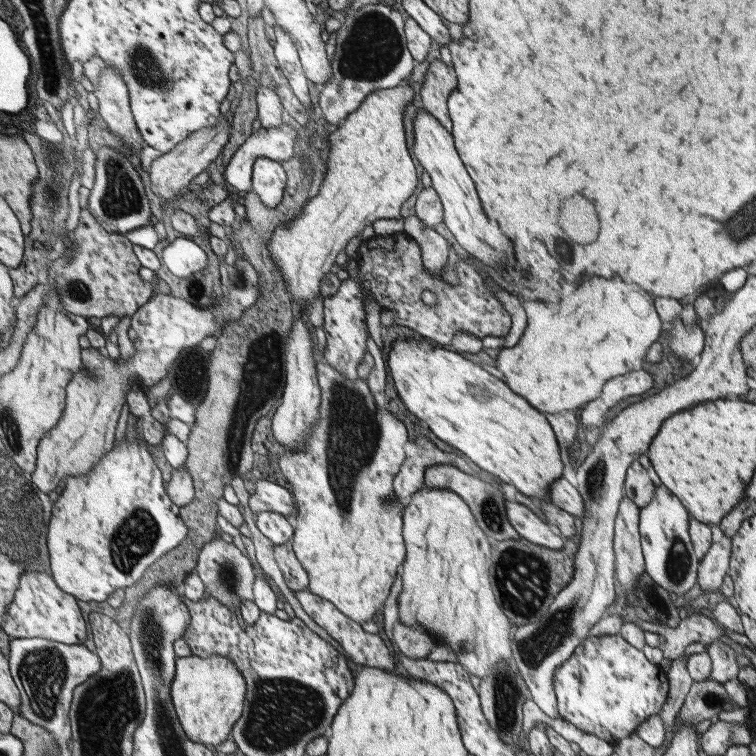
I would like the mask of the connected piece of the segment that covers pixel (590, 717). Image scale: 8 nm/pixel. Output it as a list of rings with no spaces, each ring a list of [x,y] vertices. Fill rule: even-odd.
[[[619,634],[586,637],[575,653],[555,670],[553,685],[559,716],[577,726],[582,733],[592,734],[611,745],[635,733],[649,717],[658,715],[668,698],[666,672]]]

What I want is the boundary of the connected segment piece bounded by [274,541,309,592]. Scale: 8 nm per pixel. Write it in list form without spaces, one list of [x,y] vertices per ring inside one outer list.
[[[291,541],[276,544],[274,556],[283,572],[284,580],[287,582],[286,586],[294,592],[306,590],[309,586],[309,573],[295,557]]]

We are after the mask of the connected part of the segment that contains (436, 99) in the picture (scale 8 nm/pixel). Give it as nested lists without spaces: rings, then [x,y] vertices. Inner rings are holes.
[[[441,59],[434,60],[427,70],[420,93],[423,108],[433,114],[434,118],[439,119],[450,132],[452,132],[452,122],[446,102],[452,90],[456,88],[456,82],[457,74],[453,65],[448,66]]]

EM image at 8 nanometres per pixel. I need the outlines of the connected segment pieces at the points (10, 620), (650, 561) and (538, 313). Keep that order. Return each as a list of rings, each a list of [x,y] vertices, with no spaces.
[[[34,571],[24,574],[17,598],[10,605],[3,628],[11,639],[46,638],[56,642],[86,644],[88,622],[79,599],[67,594],[54,578],[53,573]]]
[[[664,486],[656,488],[654,500],[639,510],[639,534],[645,558],[645,572],[666,591],[685,595],[699,580],[701,559],[697,557],[689,536],[689,512]]]
[[[477,258],[474,261],[498,285],[518,297],[525,308],[528,328],[516,346],[502,348],[496,368],[515,392],[518,390],[522,398],[530,398],[546,414],[585,408],[590,400],[602,394],[602,386],[610,378],[634,370],[634,362],[644,360],[660,338],[663,324],[655,300],[636,284],[594,276],[582,282],[558,308],[552,308],[550,304],[527,301],[515,280],[508,280]]]

